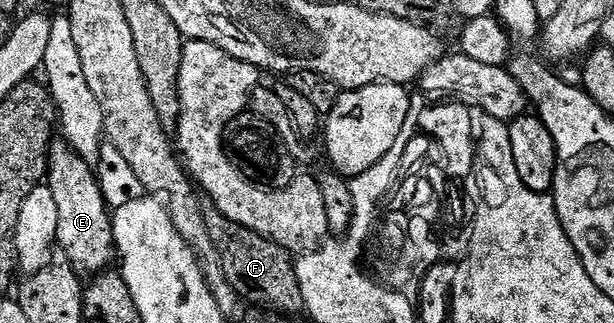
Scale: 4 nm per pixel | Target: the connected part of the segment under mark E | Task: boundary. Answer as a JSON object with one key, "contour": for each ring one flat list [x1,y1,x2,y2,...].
{"contour":[[67,143,53,144,48,154,46,184,54,191,54,203,58,203,56,245,59,252,68,256,68,262,81,275,107,270,118,254,112,234,112,213,104,201,93,166,84,162]]}

